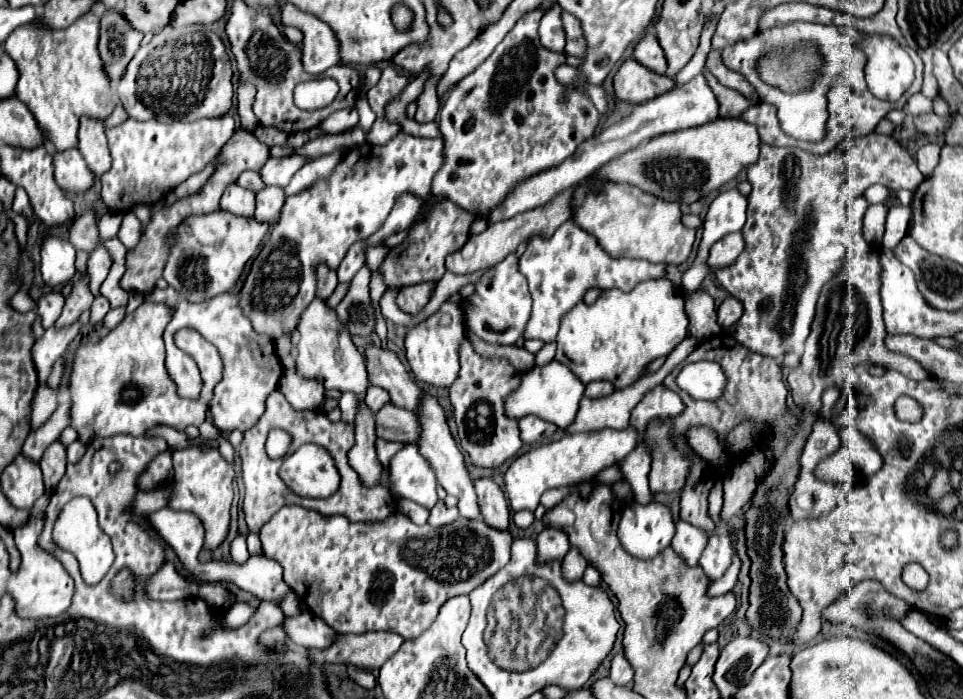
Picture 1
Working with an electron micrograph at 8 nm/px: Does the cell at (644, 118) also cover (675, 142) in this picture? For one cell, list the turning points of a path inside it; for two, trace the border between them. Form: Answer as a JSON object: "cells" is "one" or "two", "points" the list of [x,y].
{"cells":"two","points":[[590,177],[608,161],[619,157],[626,151],[639,147],[642,143],[648,142],[656,135],[668,134],[692,127],[701,127],[719,118]]}

